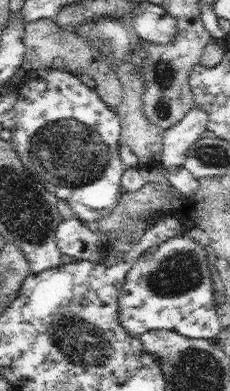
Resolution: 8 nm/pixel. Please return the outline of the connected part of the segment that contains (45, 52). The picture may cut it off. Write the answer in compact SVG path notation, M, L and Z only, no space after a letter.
M41 18L35 22L26 23L22 37L26 50L22 68L26 72L39 70L39 68L55 68L67 70L78 76L87 73L97 82L94 89L109 110L117 112L123 98L121 83L110 67L109 60L101 55L99 49L91 47L87 37L83 38L83 35L79 35L76 30L65 30L63 26L56 23L55 18Z

